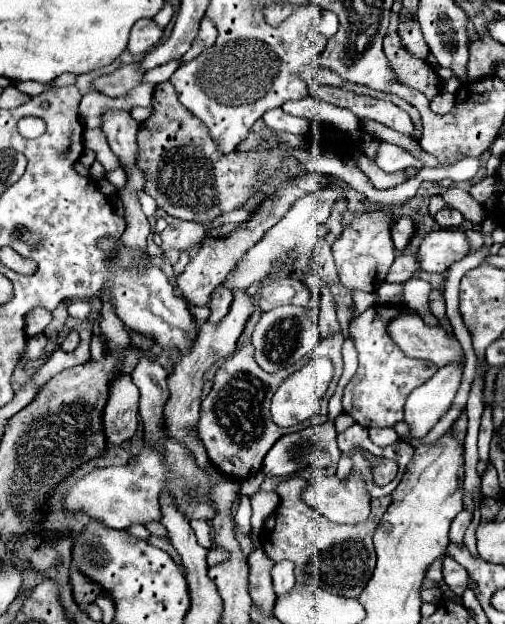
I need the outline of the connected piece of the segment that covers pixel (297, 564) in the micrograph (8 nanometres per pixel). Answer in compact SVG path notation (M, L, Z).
M290 477L278 483L274 491L278 493L280 503L276 511L266 519L260 531L262 547L272 561L278 563L288 559L294 563L296 583L312 585L322 591L330 591L334 595L358 599L376 567L372 535L390 505L390 497L372 499L372 513L364 523L336 525L336 523L330 523L326 517L318 515L312 507L306 507L302 499L298 499L298 493L302 491L304 485L306 485L306 479L302 477Z

